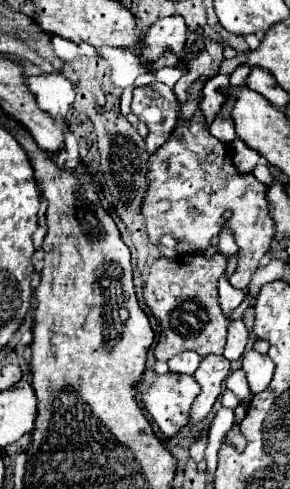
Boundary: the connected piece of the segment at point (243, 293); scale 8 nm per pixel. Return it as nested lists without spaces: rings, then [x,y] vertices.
[[[223,276],[221,284],[219,284],[219,302],[223,306],[223,312],[227,312],[227,316],[247,298],[247,290],[238,290],[229,284],[229,280]]]

